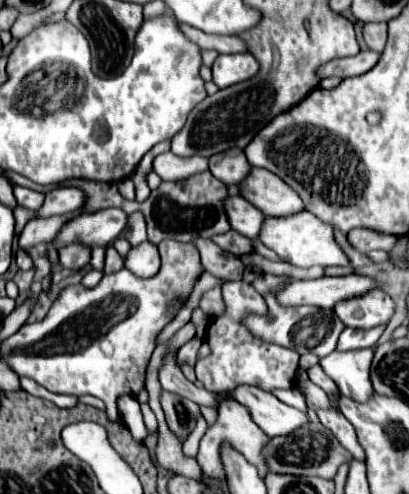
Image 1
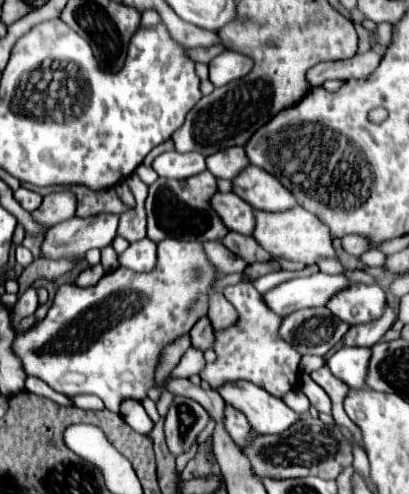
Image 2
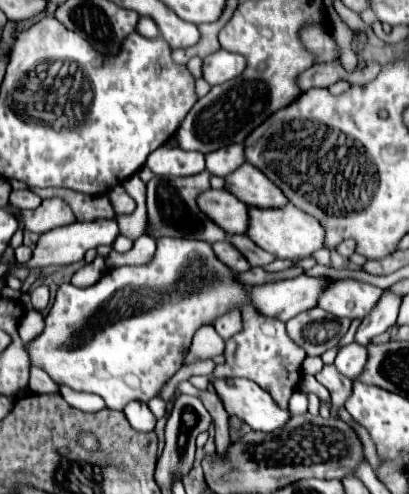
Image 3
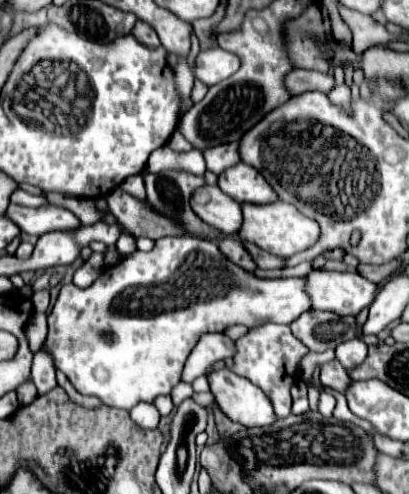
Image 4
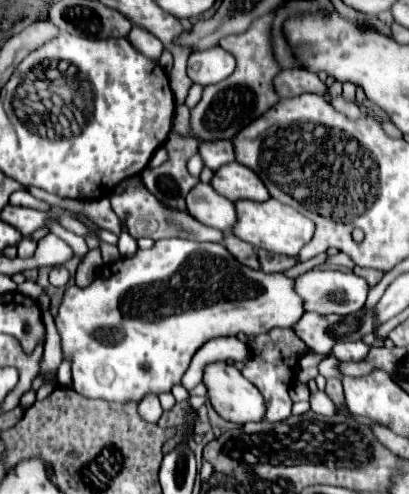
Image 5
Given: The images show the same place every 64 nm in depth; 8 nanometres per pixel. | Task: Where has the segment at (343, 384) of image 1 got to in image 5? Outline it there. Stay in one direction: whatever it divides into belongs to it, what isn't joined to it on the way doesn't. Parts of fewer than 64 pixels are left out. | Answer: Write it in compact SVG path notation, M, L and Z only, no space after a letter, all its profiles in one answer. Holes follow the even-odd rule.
M340 342L336 344L336 348L332 348L332 354L340 362L358 362L358 360L364 360L368 350L370 348L364 342Z

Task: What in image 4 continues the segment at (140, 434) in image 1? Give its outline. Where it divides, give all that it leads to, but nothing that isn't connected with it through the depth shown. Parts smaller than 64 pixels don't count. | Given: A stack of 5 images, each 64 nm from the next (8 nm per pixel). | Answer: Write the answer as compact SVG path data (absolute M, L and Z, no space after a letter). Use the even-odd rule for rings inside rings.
M140 402L130 412L132 412L132 420L136 420L138 426L144 426L144 428L156 428L158 426L160 412L158 412L158 408L154 404Z

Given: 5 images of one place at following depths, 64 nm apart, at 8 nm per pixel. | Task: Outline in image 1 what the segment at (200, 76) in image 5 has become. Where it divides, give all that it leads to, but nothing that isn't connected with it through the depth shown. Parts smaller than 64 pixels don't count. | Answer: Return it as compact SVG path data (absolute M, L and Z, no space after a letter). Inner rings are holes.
M250 52L244 54L220 54L212 64L212 80L218 88L244 82L258 72L258 62Z

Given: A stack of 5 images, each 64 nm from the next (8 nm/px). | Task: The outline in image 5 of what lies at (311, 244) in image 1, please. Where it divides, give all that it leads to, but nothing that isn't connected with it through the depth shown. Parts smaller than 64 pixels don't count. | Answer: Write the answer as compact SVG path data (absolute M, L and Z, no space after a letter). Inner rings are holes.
M274 198L266 200L264 204L256 204L254 200L236 200L236 226L232 226L232 234L240 240L252 244L254 248L264 248L274 254L288 254L296 256L302 246L306 246L314 236L314 224L292 206L286 206Z

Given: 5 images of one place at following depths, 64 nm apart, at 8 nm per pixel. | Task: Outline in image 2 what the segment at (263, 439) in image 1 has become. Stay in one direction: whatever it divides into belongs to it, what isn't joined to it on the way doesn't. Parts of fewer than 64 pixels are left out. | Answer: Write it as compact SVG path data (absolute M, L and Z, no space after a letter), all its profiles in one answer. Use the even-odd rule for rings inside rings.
M226 406L226 420L224 420L224 424L226 424L226 430L230 432L230 436L232 436L232 440L240 446L240 448L244 448L254 436L250 436L250 424L248 424L248 420L244 418L244 414L242 412L236 412L232 406Z

